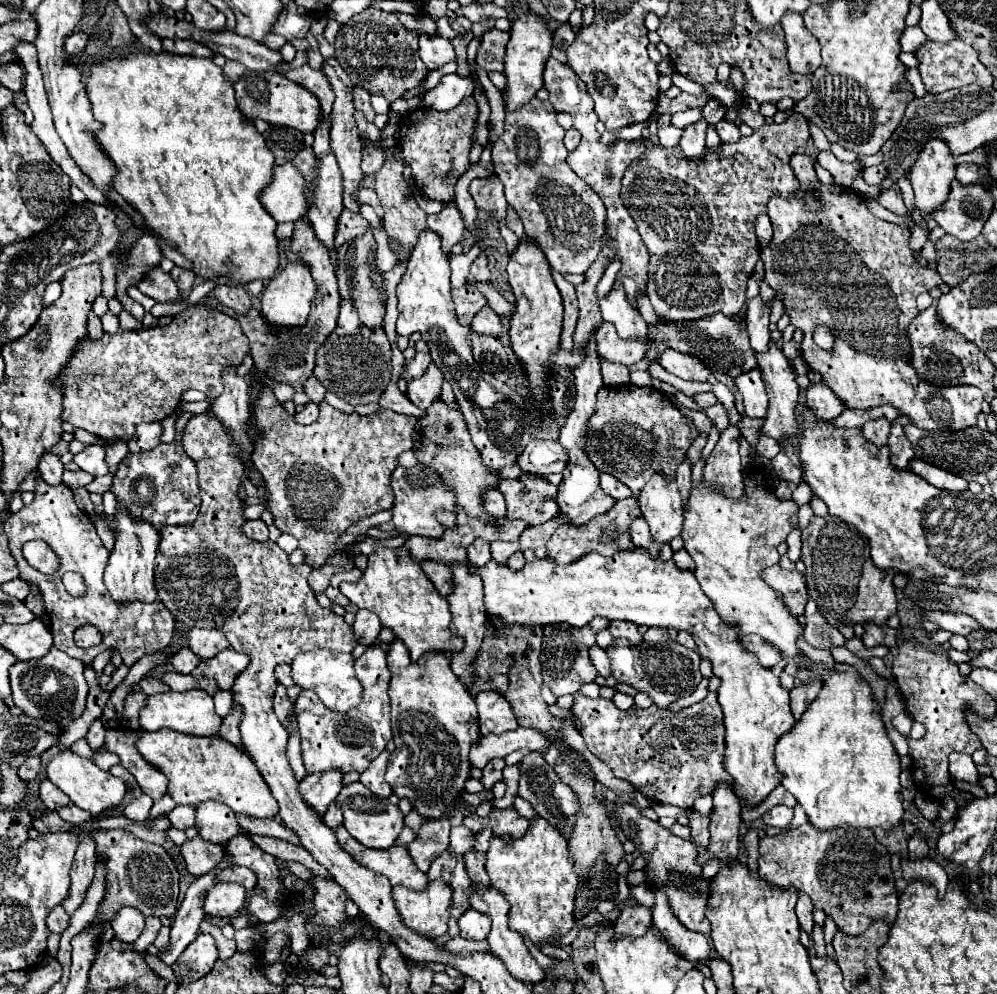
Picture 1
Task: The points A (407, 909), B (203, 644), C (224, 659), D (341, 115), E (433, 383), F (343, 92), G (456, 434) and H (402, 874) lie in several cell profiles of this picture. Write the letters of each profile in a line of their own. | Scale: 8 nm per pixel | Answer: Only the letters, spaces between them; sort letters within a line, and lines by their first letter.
A
B
C
D F
E
G
H

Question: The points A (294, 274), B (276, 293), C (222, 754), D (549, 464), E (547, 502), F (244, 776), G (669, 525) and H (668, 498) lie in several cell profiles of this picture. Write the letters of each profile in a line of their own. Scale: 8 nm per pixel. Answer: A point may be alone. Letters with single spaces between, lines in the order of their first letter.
A B
C F
D
E
G H

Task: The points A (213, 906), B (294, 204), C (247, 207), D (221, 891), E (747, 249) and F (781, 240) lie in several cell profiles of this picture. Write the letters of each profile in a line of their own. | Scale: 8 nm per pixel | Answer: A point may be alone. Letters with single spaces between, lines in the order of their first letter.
A D
B
C
E
F

